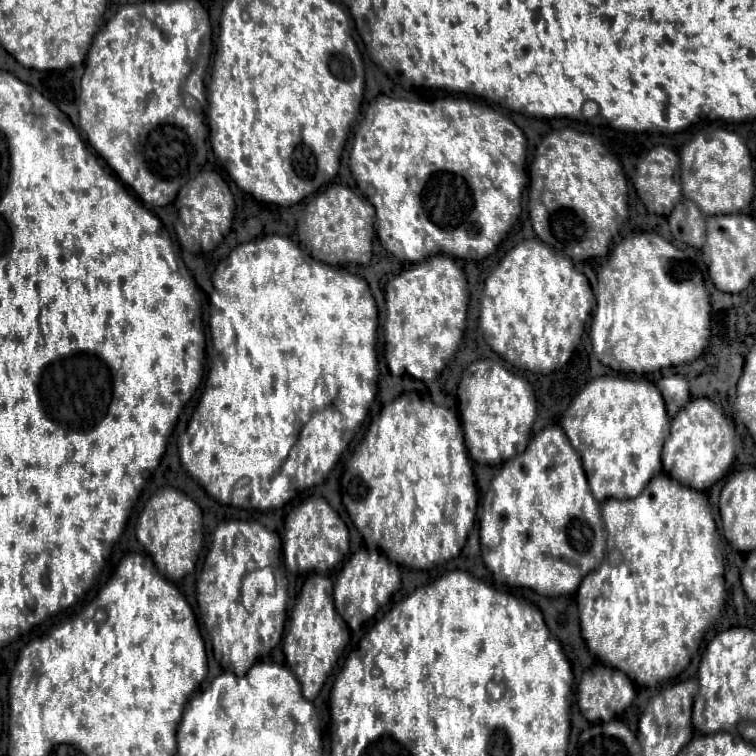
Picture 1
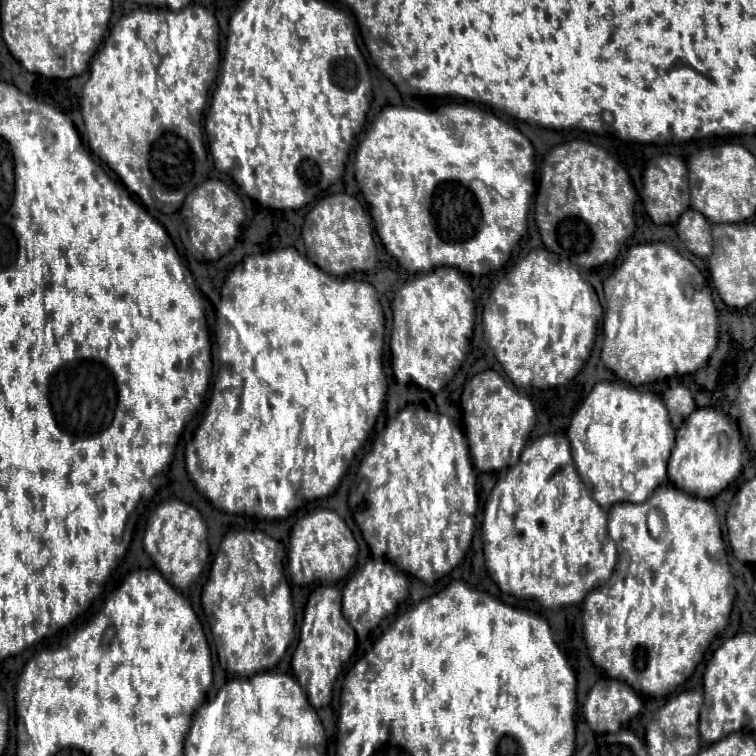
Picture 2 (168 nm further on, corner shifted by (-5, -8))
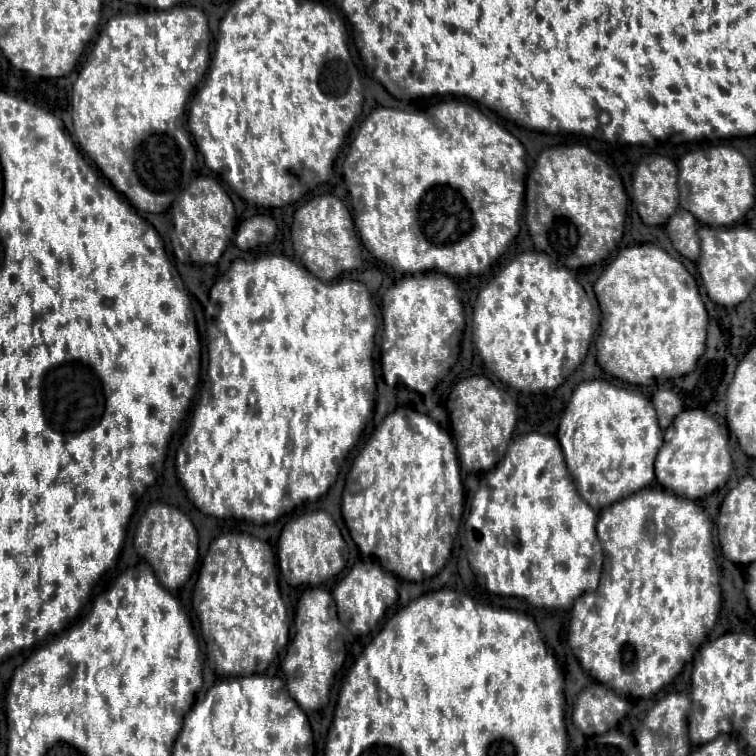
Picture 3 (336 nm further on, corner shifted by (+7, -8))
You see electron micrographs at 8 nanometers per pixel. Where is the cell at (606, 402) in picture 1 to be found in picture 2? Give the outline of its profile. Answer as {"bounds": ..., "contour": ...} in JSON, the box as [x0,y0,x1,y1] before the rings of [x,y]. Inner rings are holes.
{"bounds":[568,382,675,510],"contour":[[[598,382],[576,410],[568,426],[568,440],[580,478],[590,488],[596,502],[604,510],[610,510],[616,502],[646,502],[660,482],[666,482],[666,462],[675,445],[675,432],[658,394],[642,392],[624,382]]]}

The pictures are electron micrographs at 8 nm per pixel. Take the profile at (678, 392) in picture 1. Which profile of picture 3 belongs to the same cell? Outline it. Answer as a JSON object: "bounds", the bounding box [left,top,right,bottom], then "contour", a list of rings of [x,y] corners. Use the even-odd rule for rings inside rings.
{"bounds":[652,388,684,428],"contour":[[[662,388],[652,396],[652,404],[658,412],[658,422],[660,428],[668,428],[672,424],[672,420],[676,418],[676,414],[680,414],[684,410],[680,396],[672,389]]]}

